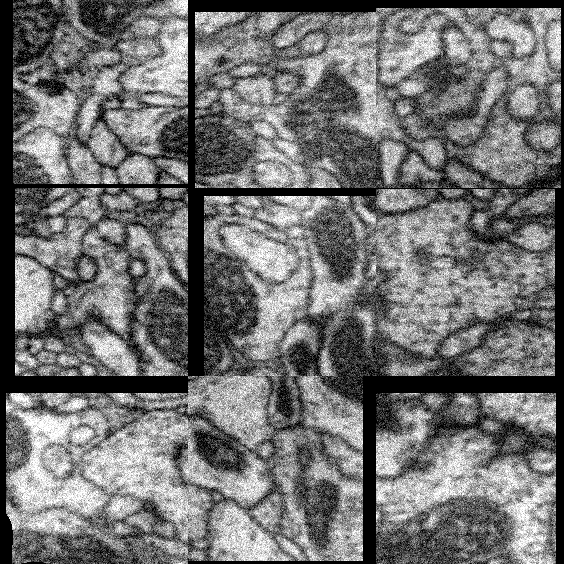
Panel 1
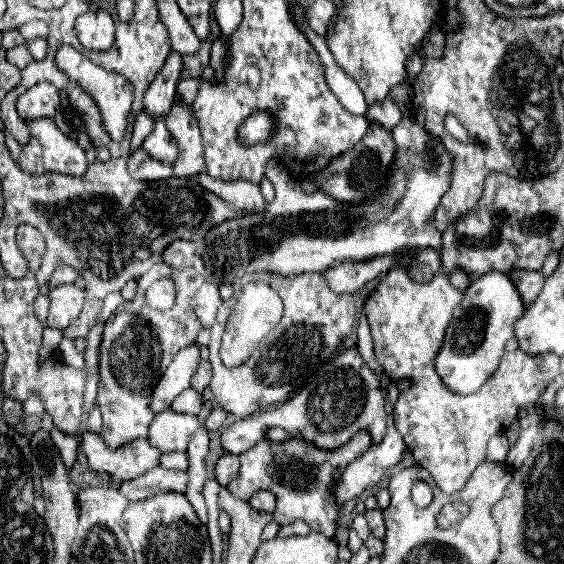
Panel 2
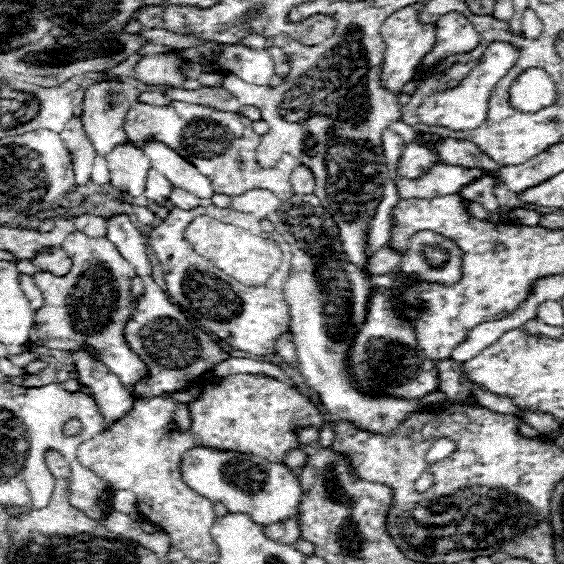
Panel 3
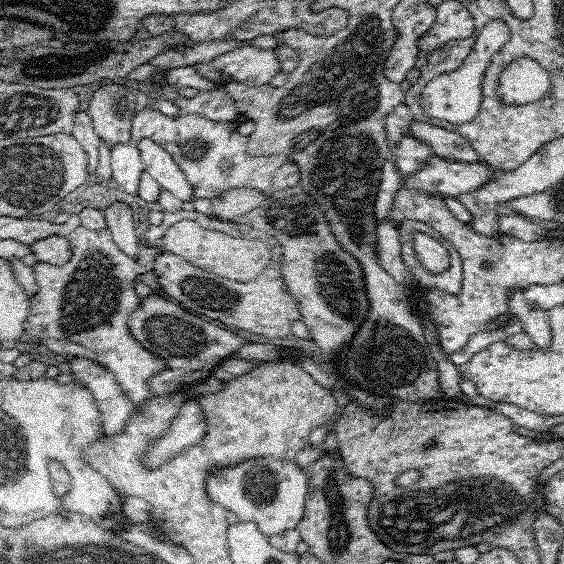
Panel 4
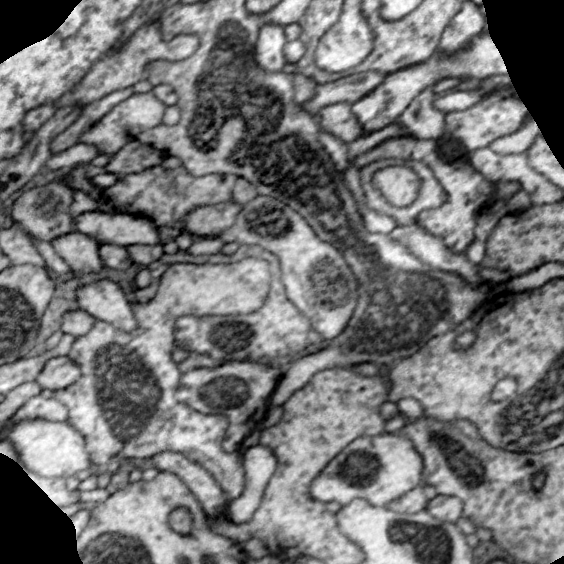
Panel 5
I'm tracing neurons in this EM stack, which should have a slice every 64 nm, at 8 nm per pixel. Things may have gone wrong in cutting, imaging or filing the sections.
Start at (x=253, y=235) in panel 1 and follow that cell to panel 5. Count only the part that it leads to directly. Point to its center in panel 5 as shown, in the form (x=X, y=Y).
(x=126, y=402)

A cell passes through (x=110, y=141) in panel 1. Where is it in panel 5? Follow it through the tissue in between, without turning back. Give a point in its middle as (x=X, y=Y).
(x=41, y=213)

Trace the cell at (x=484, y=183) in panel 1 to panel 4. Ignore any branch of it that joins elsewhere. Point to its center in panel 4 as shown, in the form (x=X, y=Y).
(x=445, y=145)

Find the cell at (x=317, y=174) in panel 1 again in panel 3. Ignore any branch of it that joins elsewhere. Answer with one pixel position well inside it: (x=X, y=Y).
(x=303, y=181)

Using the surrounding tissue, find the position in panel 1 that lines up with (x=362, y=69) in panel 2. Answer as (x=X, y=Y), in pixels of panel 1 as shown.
(x=494, y=353)

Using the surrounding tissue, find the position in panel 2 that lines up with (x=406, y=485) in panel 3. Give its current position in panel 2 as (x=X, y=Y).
(x=488, y=162)

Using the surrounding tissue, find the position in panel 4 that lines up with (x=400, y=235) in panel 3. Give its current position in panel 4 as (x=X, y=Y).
(x=396, y=224)

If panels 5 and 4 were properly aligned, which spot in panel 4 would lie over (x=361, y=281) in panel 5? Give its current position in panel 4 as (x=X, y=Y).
(x=364, y=306)

